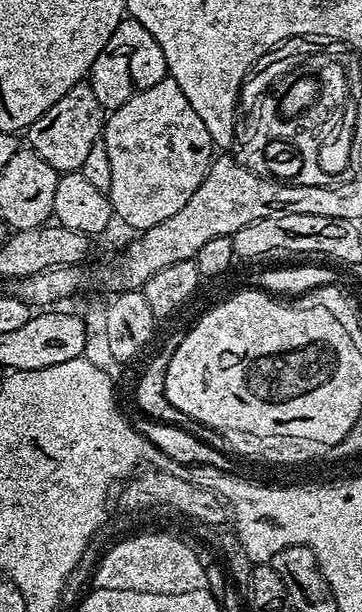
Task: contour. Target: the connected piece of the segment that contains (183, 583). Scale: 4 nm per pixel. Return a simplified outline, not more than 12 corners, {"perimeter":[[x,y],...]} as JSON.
{"perimeter":[[144,533],[102,559],[91,593],[182,595],[209,583],[172,533]]}

